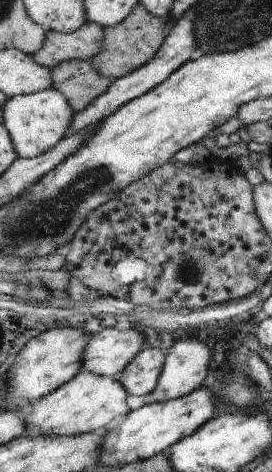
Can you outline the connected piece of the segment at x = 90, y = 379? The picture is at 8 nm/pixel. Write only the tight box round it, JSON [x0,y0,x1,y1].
[23,370,129,436]

